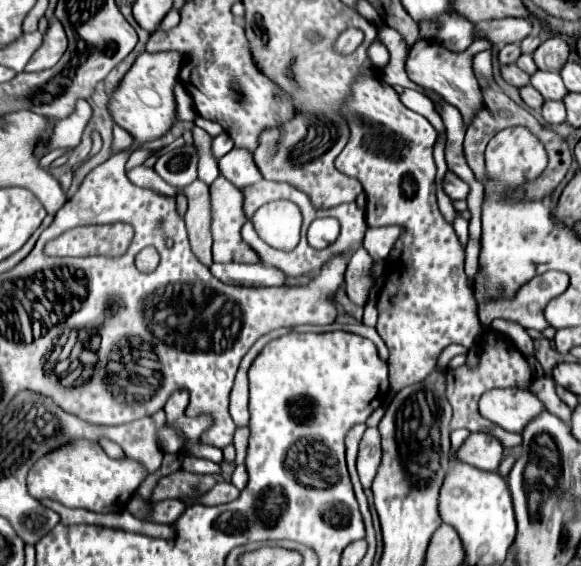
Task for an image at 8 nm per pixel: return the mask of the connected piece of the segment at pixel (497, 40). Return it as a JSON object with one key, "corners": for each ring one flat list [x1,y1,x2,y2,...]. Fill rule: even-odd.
{"corners":[[502,18,488,22,488,34,484,30,478,30,478,38,486,36,494,46,504,46,524,40,532,30,534,24,526,18]]}

